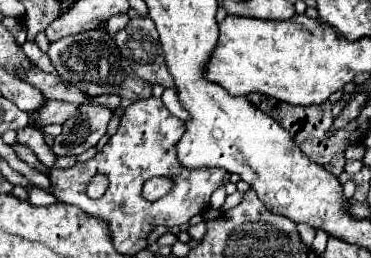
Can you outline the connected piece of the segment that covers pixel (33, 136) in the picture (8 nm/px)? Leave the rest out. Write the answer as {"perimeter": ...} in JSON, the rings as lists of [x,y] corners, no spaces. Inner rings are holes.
{"perimeter":[[[29,125],[24,129],[17,131],[17,142],[30,147],[37,158],[47,167],[52,167],[56,161],[56,155],[45,143],[43,134],[40,129]]]}

